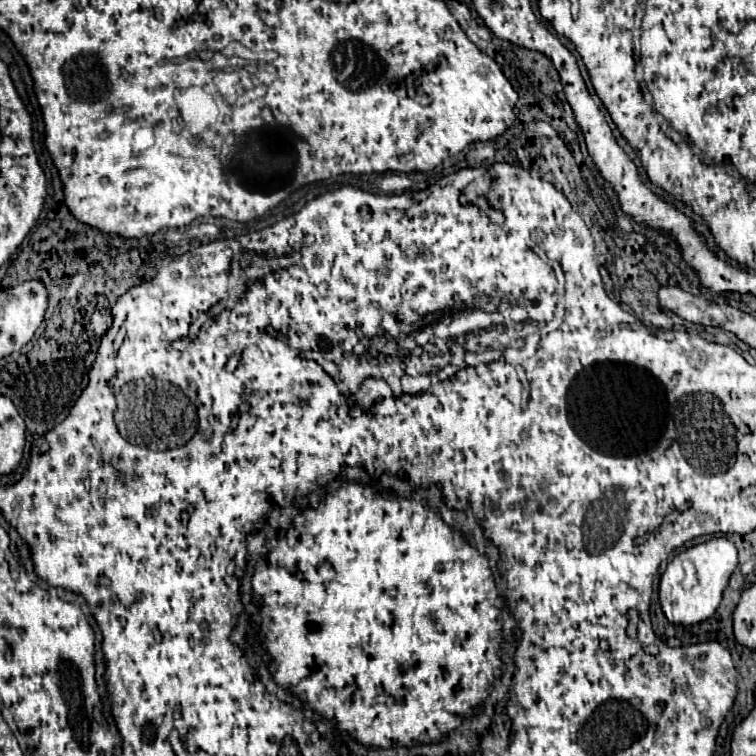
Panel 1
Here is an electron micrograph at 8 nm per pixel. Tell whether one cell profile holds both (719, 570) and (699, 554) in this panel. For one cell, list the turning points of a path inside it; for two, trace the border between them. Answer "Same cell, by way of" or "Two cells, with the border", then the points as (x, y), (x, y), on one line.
Same cell, by way of (710, 559)

